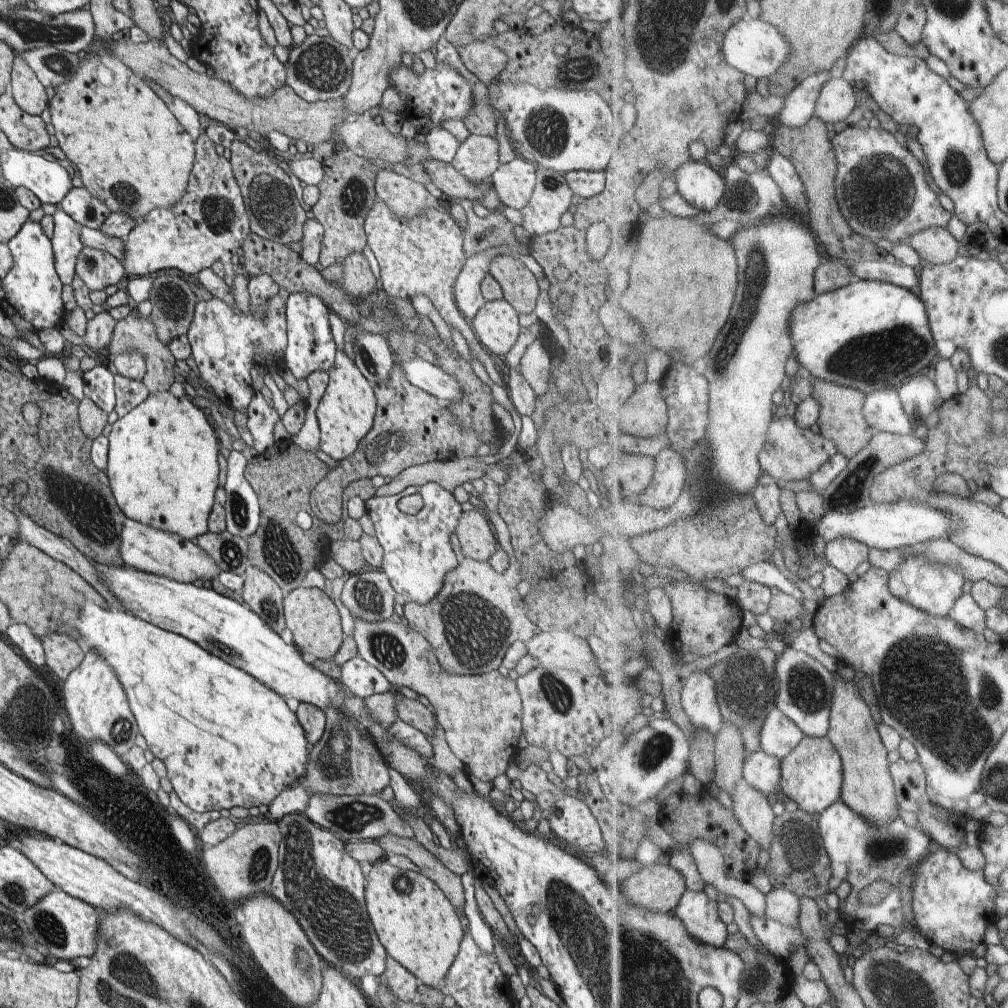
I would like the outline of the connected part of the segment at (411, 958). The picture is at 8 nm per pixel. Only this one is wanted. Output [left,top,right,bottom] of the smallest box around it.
[364,858,466,989]

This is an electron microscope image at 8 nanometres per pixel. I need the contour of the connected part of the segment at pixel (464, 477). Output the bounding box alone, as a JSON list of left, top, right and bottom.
[376,456,490,497]

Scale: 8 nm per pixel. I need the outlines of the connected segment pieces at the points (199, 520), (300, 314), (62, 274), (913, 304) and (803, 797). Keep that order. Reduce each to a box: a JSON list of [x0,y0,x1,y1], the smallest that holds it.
[[106,391,220,540],[284,292,337,380],[51,204,84,284],[792,279,940,394],[783,735,846,816]]

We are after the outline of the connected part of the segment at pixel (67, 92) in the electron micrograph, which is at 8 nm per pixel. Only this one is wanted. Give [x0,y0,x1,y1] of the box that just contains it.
[48,50,196,223]

